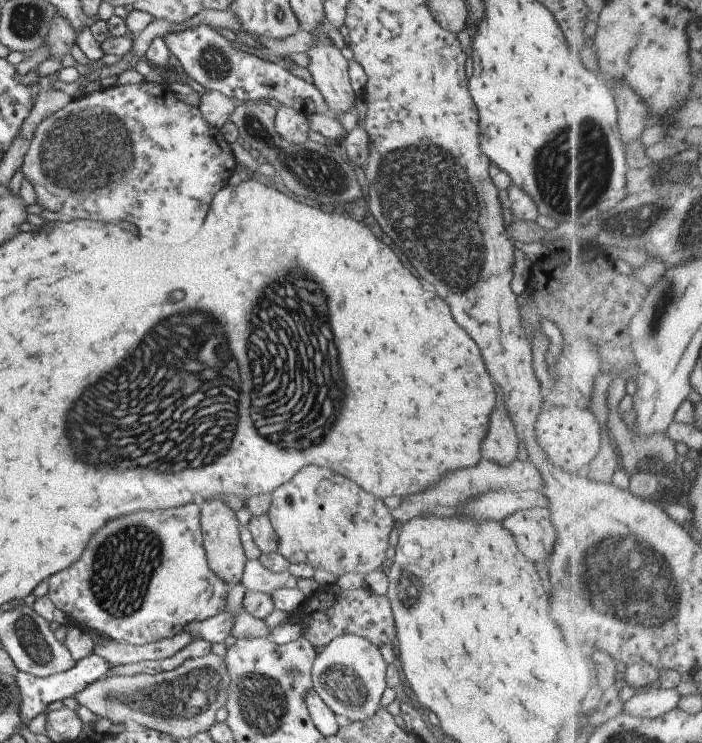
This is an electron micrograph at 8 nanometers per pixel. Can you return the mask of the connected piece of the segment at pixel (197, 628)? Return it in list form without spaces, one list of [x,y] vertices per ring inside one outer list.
[[[219,612],[203,621],[190,621],[182,632],[186,631],[194,639],[204,640],[212,645],[214,642],[224,642],[231,631],[232,625],[233,616],[225,612]]]

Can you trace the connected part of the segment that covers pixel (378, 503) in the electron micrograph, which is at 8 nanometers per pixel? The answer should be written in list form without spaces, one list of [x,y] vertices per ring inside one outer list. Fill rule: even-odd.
[[[306,466],[288,482],[271,494],[272,501],[267,512],[277,538],[276,552],[290,563],[309,564],[313,570],[322,569],[336,576],[357,572],[367,574],[380,569],[392,552],[396,529],[391,510],[383,499],[360,488],[354,481],[320,466]]]

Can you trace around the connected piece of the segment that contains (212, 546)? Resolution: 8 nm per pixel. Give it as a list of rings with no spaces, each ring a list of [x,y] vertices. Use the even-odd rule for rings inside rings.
[[[223,498],[205,500],[201,509],[201,531],[207,565],[214,574],[221,578],[227,588],[241,582],[247,563],[242,543],[240,543],[240,524],[235,512]]]

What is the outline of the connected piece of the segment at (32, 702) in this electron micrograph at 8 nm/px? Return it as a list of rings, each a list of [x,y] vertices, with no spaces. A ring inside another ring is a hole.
[[[92,654],[86,656],[86,658],[82,658],[82,660],[78,660],[78,662],[75,662],[73,668],[61,674],[36,677],[34,674],[20,670],[16,676],[14,676],[14,680],[16,680],[18,690],[20,690],[20,716],[22,716],[22,720],[24,720],[26,724],[29,724],[32,718],[36,718],[38,714],[42,714],[52,702],[63,701],[64,698],[74,697],[74,694],[82,692],[88,684],[105,678],[112,666],[110,662],[106,662],[104,658],[100,658],[100,655]]]

